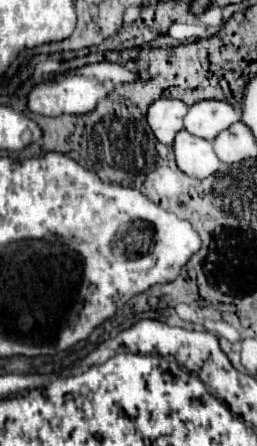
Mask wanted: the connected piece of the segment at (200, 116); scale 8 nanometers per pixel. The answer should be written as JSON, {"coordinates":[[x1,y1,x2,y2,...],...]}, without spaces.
{"coordinates":[[204,100,204,102,196,102,194,106,190,106,184,118,184,126,190,134,198,138,214,140,216,134,224,132,236,120,238,120,238,112,228,102]]}

